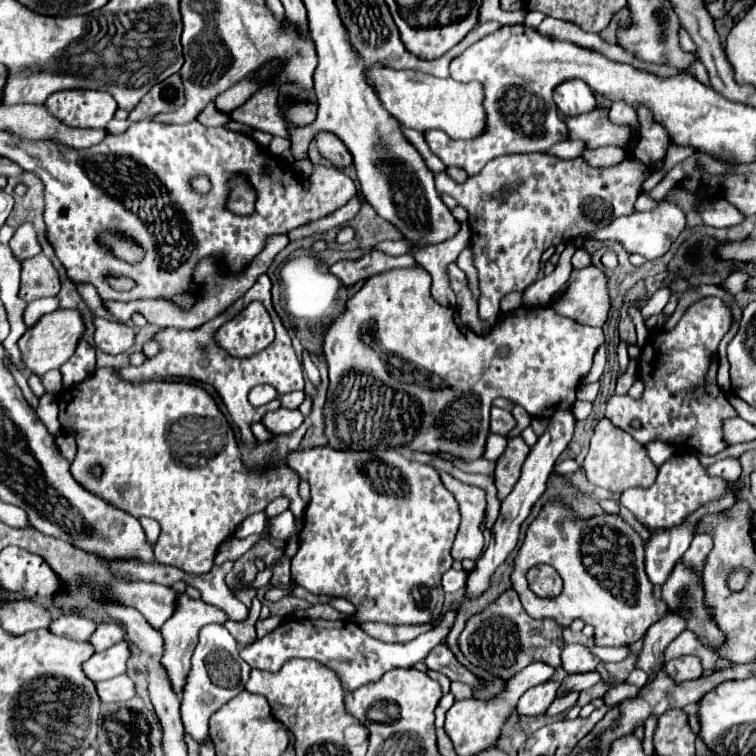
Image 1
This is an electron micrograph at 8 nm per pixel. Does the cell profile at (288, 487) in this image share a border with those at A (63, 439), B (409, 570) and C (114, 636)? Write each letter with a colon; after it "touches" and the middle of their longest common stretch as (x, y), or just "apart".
A: touches (75, 442)
B: touches (293, 469)
C: apart

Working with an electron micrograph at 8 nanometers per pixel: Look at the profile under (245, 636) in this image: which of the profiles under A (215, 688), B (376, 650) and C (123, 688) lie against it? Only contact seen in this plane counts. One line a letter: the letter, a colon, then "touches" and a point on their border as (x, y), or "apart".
A: touches (231, 634)
B: touches (249, 643)
C: apart

